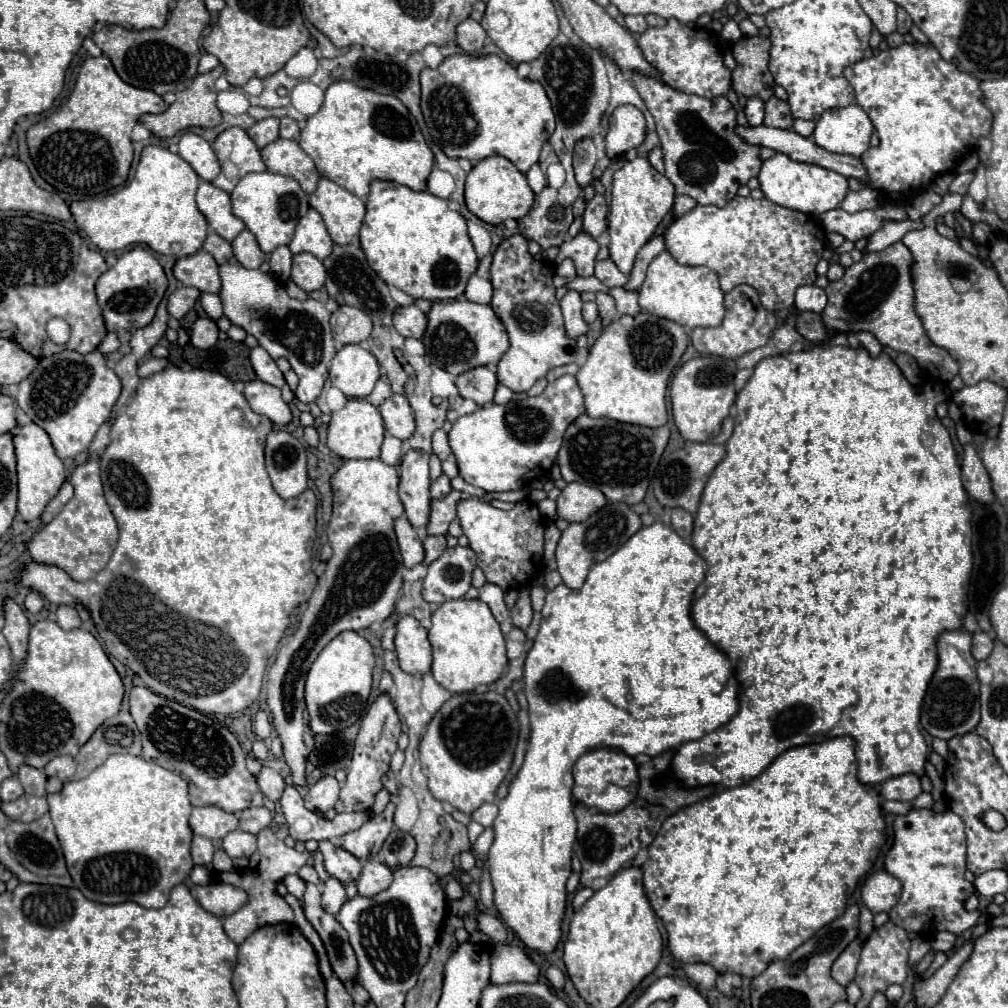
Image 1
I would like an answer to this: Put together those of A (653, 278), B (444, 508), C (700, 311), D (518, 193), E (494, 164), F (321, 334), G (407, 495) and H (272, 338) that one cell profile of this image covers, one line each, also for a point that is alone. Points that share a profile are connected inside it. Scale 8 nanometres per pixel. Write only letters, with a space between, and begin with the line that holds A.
A C
B
D E
F H
G

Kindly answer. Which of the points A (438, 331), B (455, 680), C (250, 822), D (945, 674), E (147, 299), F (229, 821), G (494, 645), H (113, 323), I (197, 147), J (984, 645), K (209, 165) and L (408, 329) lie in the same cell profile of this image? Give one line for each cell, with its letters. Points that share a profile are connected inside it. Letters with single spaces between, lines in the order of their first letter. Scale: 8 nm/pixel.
A
B G
C
D
E H
F
I K
J
L

